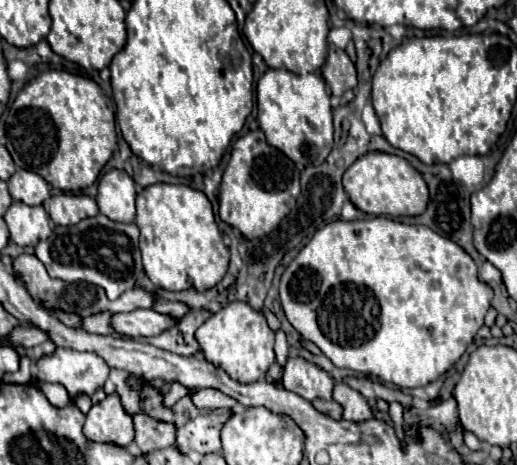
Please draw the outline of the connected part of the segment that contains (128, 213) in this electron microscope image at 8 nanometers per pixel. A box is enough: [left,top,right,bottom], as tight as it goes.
[98,170,134,222]

